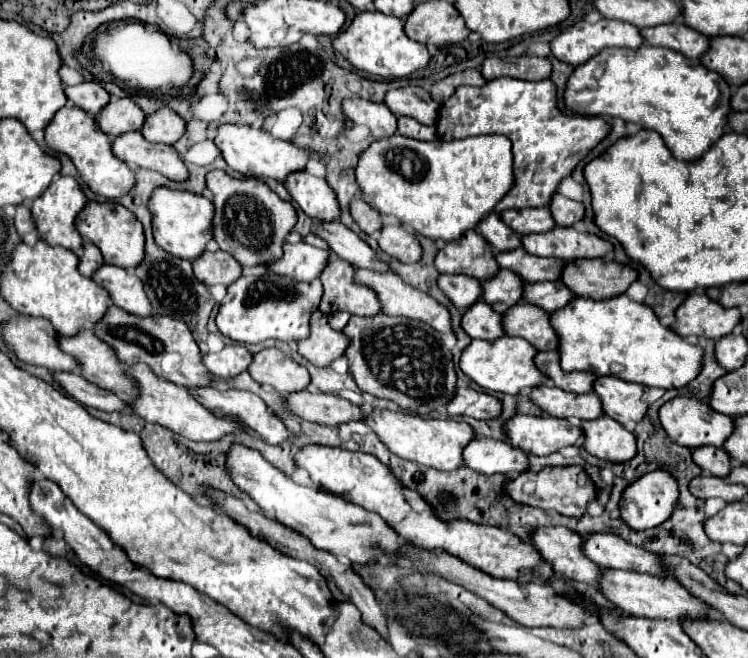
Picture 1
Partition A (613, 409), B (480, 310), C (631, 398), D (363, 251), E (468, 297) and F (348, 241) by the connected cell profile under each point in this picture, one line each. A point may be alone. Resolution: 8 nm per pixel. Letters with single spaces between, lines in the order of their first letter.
A C
B
D F
E

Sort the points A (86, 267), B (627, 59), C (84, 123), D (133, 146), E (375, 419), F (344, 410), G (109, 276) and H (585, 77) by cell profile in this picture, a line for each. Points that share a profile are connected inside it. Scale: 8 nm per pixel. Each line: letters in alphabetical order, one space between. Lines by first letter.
A
B H
C
D
E
F
G

